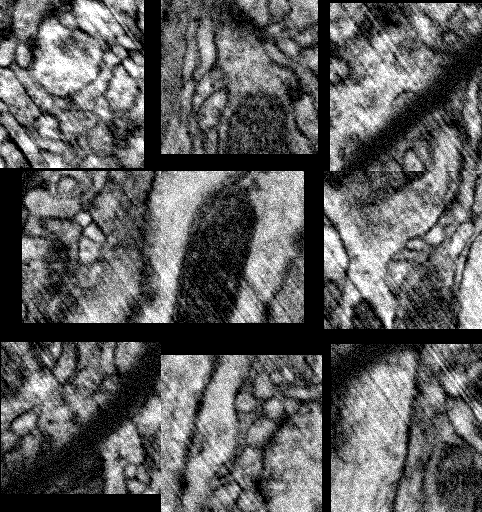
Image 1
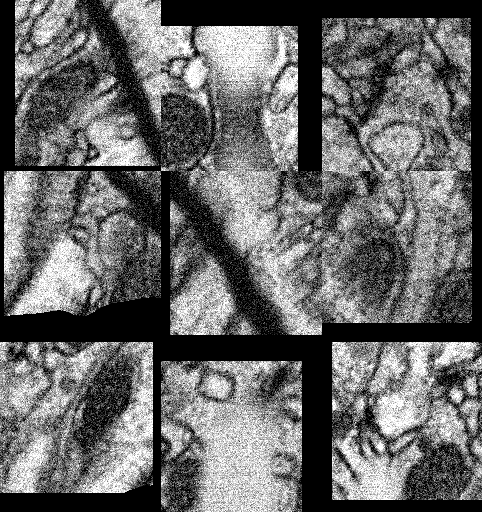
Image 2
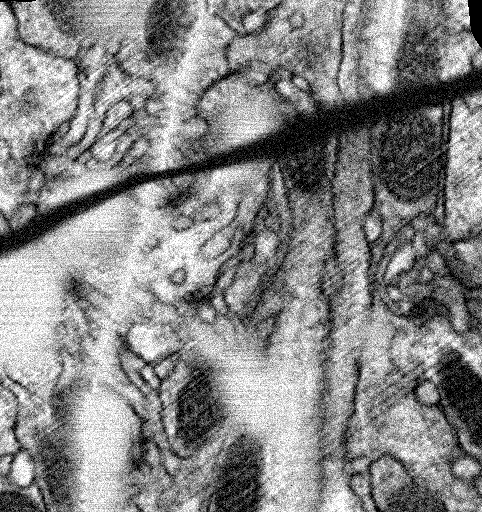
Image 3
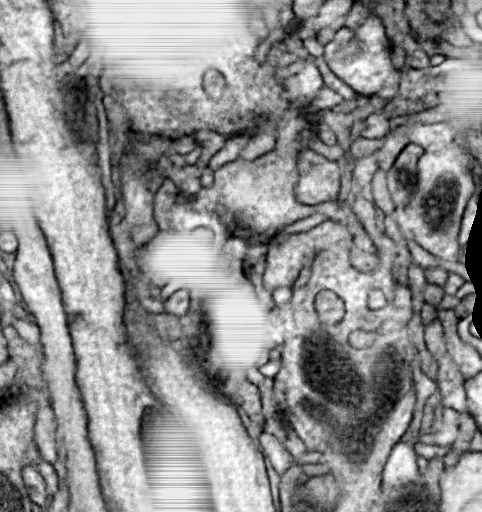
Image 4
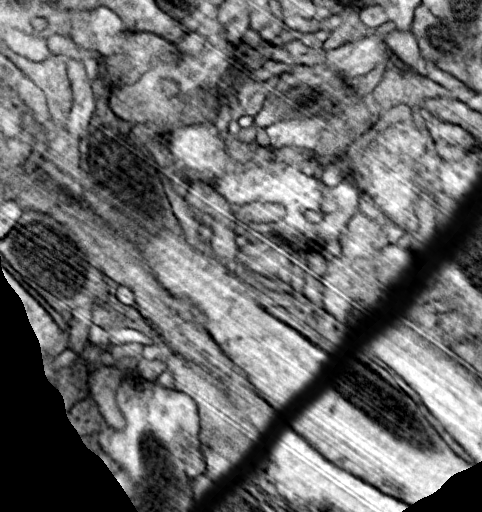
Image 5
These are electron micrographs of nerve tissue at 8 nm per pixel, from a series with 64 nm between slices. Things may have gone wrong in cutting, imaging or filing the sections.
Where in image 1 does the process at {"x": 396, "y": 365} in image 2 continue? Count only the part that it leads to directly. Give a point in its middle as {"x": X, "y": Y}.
{"x": 40, "y": 270}

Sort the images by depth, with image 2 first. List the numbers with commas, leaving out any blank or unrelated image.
2, 3, 5, 4, 1

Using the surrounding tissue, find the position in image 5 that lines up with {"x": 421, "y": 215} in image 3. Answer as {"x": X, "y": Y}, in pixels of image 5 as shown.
{"x": 75, "y": 310}

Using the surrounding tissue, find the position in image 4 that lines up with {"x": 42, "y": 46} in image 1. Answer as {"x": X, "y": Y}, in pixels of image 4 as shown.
{"x": 380, "y": 47}

